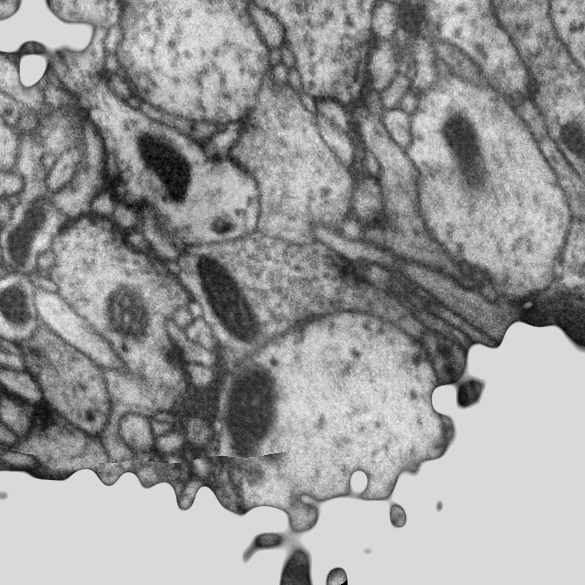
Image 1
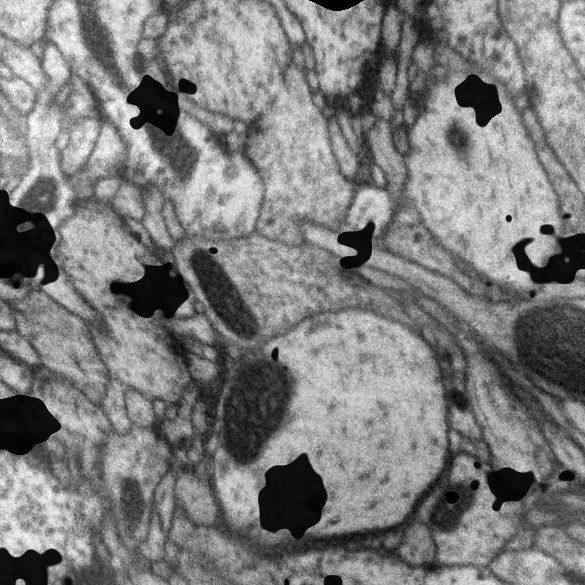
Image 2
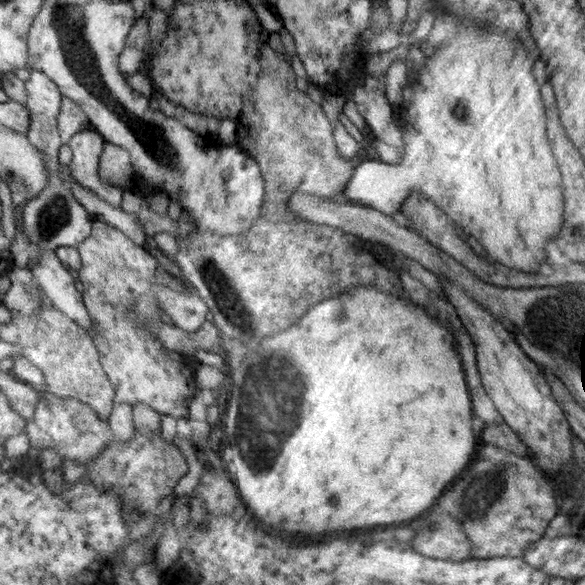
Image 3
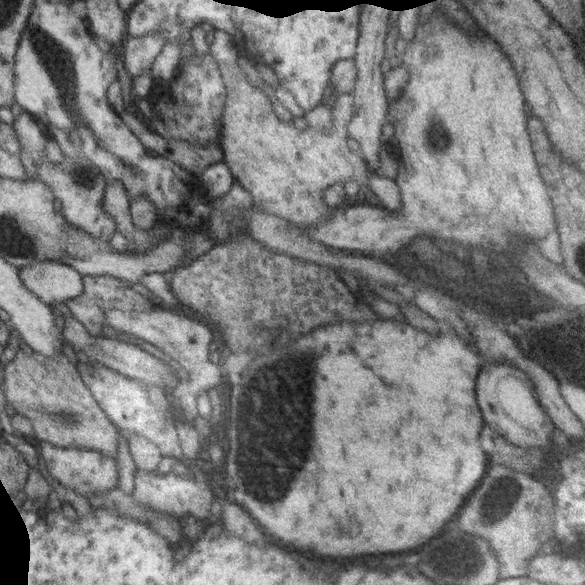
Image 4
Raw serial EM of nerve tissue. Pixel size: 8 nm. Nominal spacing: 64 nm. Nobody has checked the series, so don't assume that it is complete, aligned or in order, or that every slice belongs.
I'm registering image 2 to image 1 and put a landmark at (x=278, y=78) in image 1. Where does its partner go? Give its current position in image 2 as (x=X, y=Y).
(x=301, y=82)

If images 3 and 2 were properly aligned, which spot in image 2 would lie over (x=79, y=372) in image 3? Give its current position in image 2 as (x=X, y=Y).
(x=65, y=345)

